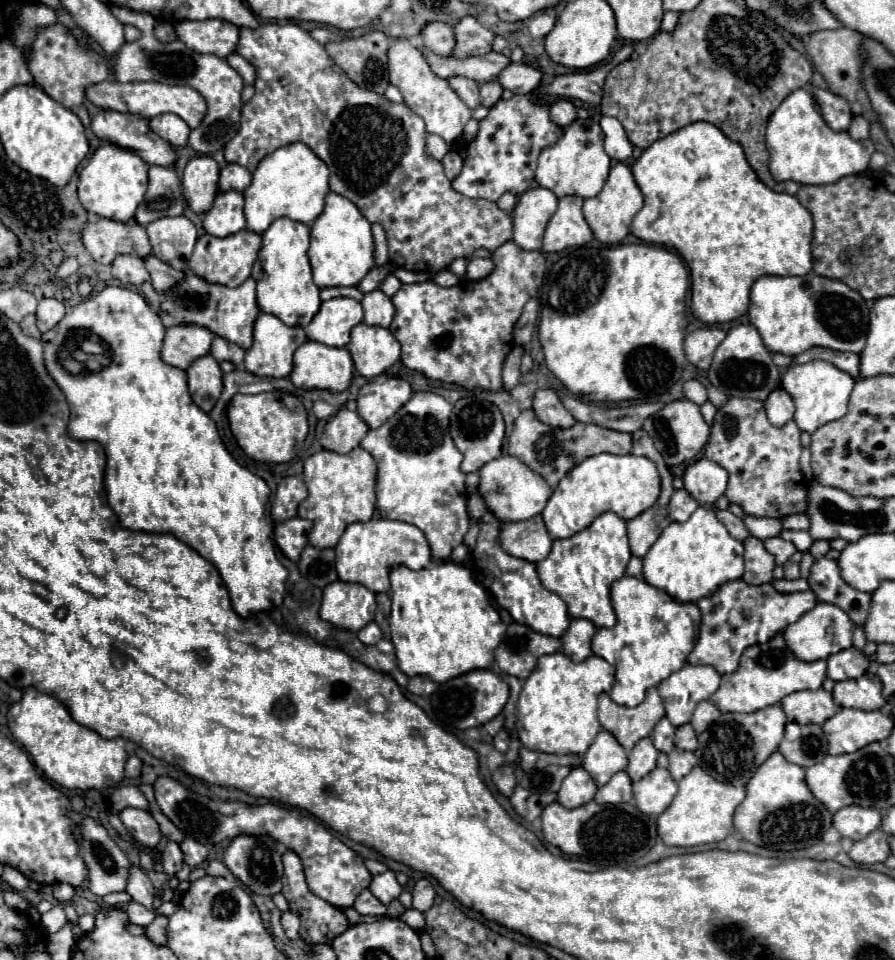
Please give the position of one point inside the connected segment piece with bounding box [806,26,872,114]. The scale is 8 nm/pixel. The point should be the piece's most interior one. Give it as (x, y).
(835, 54)

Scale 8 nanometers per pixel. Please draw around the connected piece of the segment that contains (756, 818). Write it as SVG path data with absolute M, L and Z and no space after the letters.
M780 752L772 754L772 758L768 758L768 762L764 762L764 766L760 766L760 770L756 770L756 774L748 780L746 798L734 812L734 828L736 828L736 832L744 840L748 840L752 844L758 844L758 846L764 846L764 848L770 848L770 850L808 848L812 844L818 844L822 840L822 834L830 826L832 826L832 814L808 790L806 780L804 780L804 768L798 766L798 764L788 762Z

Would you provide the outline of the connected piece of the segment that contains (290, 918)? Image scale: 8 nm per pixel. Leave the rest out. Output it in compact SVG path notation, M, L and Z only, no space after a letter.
M284 912L284 914L282 914L282 926L284 926L286 936L288 936L290 940L298 940L298 938L300 938L300 934L298 934L298 930L300 930L300 920L298 920L296 914Z

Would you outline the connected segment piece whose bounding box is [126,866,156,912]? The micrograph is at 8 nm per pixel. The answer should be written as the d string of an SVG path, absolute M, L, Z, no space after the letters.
M132 866L132 874L128 878L128 890L126 892L132 896L132 900L136 900L138 904L142 904L154 912L154 908L152 908L152 902L156 896L154 886L138 866Z

